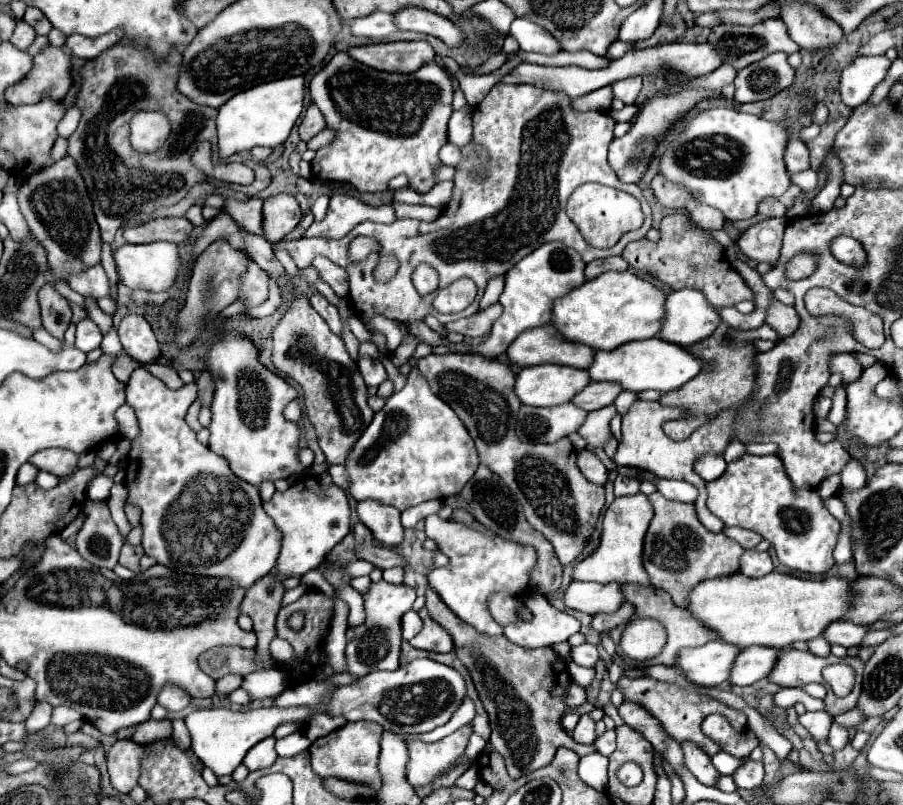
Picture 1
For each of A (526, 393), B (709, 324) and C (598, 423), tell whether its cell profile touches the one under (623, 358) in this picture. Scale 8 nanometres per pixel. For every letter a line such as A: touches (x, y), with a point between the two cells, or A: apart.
A: touches (587, 375)
B: touches (670, 341)
C: apart

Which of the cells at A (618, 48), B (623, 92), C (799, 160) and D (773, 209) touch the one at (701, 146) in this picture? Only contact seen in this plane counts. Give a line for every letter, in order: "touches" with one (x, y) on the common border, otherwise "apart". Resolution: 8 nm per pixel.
A: apart
B: apart
C: touches (783, 153)
D: touches (763, 199)

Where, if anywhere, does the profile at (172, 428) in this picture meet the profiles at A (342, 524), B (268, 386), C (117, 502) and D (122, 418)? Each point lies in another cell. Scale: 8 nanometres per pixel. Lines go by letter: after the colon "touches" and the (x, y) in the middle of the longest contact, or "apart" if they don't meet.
A: touches (275, 530)
B: touches (230, 468)
C: touches (127, 493)
D: touches (136, 419)

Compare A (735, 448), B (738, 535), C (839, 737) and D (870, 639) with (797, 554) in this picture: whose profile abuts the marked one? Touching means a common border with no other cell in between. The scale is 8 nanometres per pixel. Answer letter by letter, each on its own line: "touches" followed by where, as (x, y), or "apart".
A: touches (736, 458)
B: touches (746, 529)
C: apart
D: apart

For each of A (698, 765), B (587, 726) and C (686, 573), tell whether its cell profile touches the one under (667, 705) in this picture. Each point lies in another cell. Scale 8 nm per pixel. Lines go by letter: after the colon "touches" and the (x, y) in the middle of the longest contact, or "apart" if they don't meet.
A: touches (698, 747)
B: apart
C: apart

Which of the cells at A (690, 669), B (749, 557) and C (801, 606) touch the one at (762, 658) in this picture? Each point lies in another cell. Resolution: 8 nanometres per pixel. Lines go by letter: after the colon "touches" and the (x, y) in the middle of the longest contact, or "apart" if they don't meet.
A: touches (731, 663)
B: apart
C: touches (760, 645)

